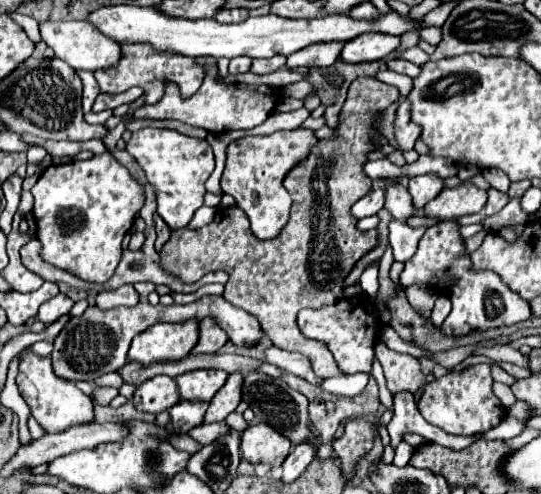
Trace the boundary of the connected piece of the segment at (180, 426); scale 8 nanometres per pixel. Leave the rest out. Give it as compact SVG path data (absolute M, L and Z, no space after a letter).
M179 401L177 405L173 405L169 409L173 431L187 433L195 425L201 425L207 407L209 407L209 403L203 403L203 401Z

